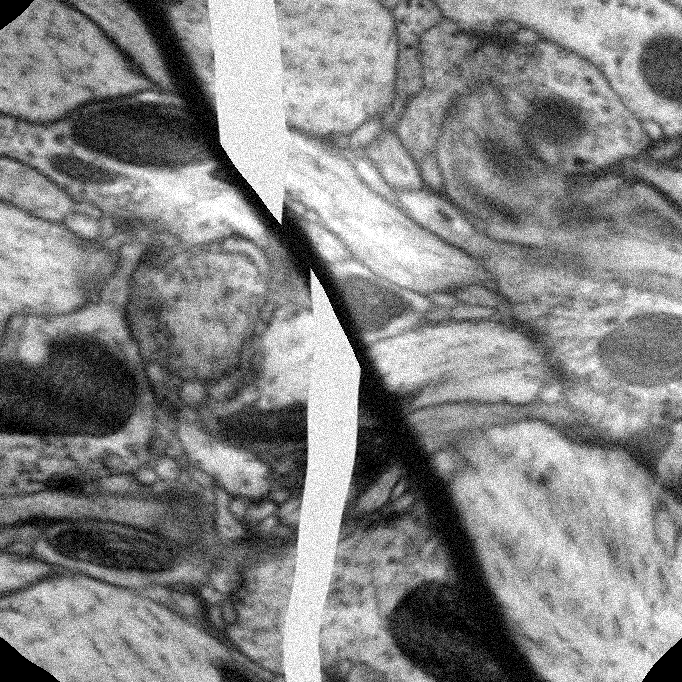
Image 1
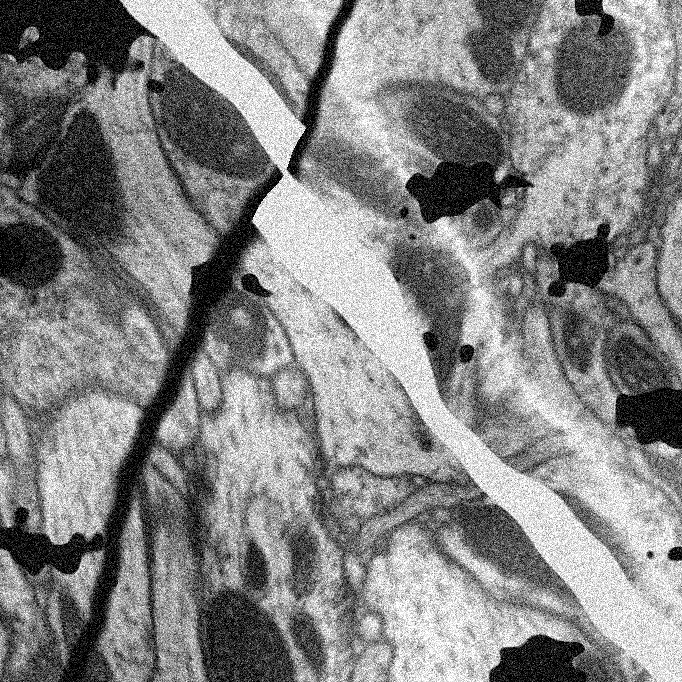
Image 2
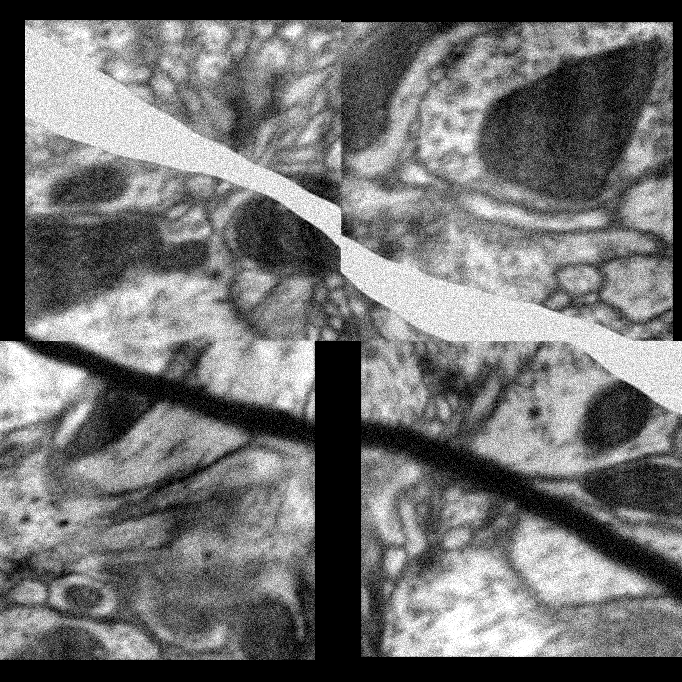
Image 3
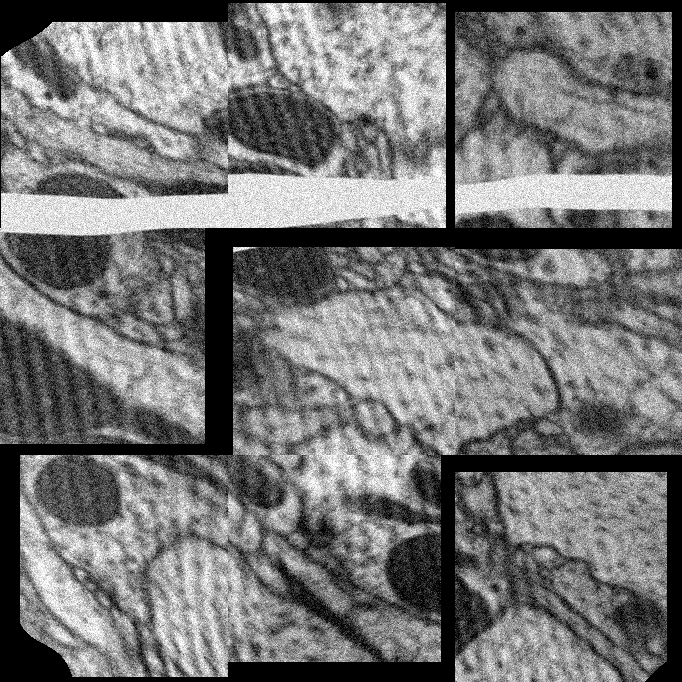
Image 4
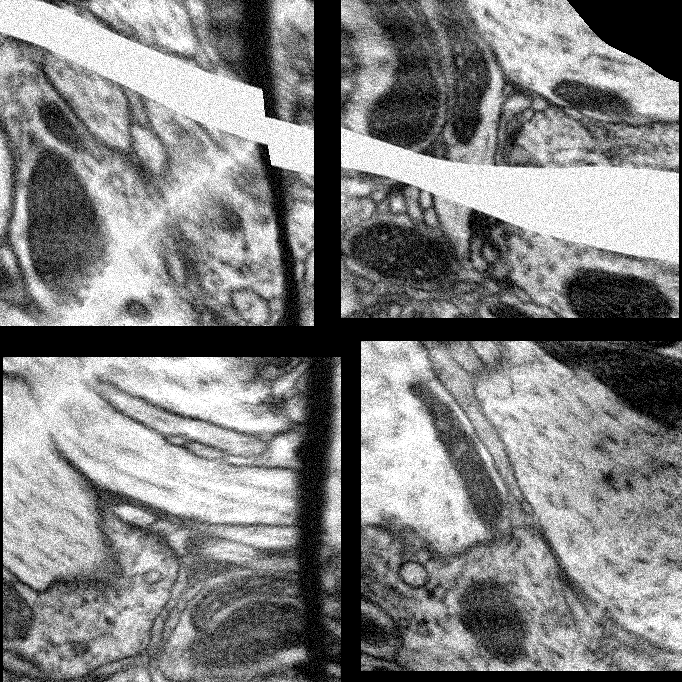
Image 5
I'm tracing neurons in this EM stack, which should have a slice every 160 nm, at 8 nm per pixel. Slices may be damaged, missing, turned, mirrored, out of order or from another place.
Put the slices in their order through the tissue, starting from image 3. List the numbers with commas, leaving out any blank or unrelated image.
3, 5, 1, 2, 4

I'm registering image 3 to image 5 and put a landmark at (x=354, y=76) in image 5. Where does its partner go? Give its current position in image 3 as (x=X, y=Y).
(x=424, y=79)

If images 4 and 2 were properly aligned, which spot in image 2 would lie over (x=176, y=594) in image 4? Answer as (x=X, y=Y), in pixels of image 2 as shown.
(x=68, y=395)

